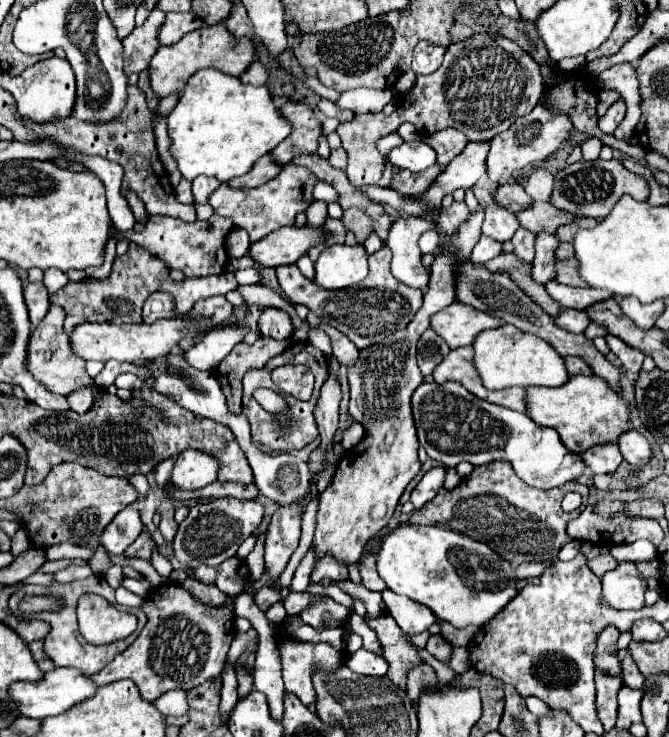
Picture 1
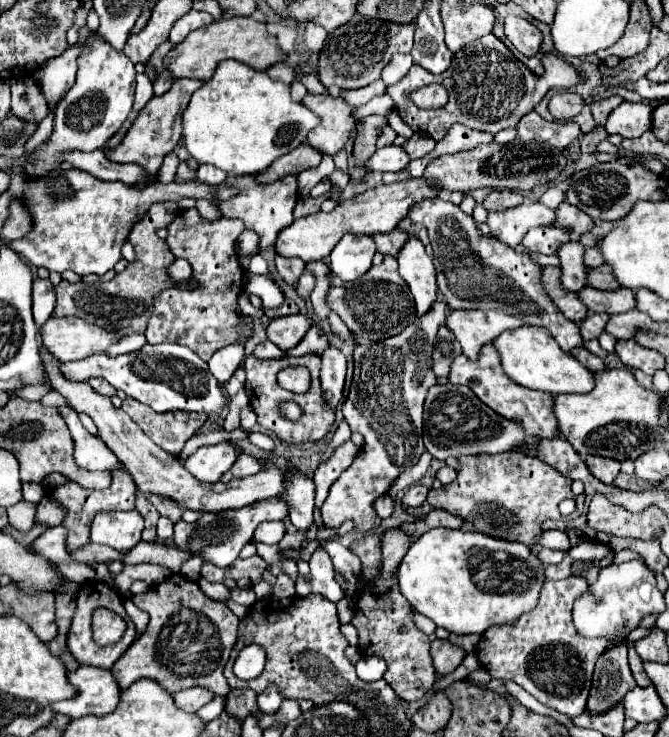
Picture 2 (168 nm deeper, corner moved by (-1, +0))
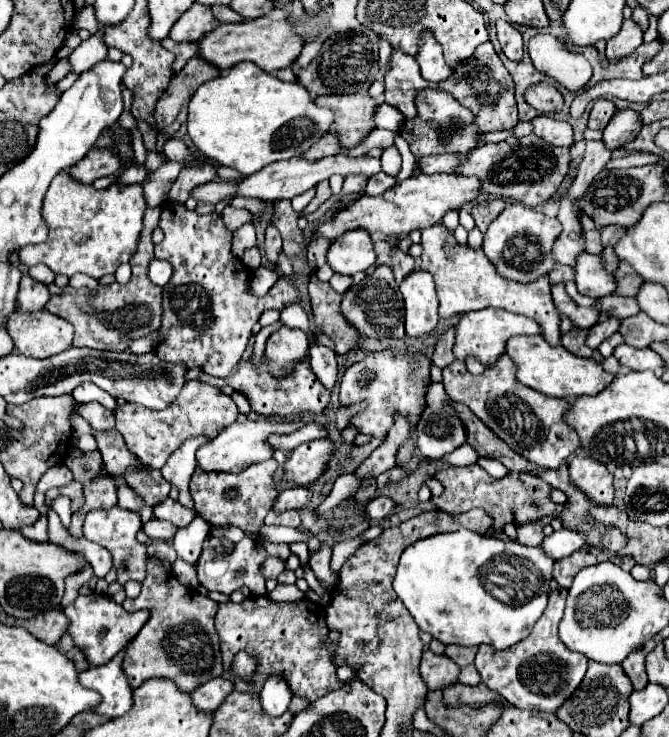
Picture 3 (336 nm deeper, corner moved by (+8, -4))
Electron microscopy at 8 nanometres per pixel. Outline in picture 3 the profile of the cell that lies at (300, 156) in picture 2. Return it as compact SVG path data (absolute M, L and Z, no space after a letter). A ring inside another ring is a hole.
M324 134L324 140L318 140L314 146L310 146L302 158L304 160L320 160L320 158L326 158L326 156L334 156L334 154L340 154L340 144L336 144L336 136L332 134Z

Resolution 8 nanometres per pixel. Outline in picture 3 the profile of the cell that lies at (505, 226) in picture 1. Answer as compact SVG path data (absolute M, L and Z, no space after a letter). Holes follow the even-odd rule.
M512 202L504 208L504 212L488 226L484 234L484 252L496 264L496 272L504 278L512 278L516 282L528 282L536 280L538 276L552 270L554 260L550 254L552 240L560 234L562 224L558 218L550 218L530 206L524 206L520 202ZM514 240L524 240L526 246L512 246Z

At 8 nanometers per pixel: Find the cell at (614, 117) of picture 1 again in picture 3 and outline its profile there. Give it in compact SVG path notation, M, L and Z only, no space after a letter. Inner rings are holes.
M626 108L626 110L618 110L612 120L608 122L608 126L604 128L604 144L610 148L610 150L616 150L620 148L622 144L626 142L632 142L638 132L642 130L642 120L640 120L640 114L632 108Z

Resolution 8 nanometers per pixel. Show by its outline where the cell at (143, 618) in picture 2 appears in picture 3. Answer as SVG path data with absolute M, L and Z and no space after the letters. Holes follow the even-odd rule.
M122 650L116 654L106 666L92 666L78 674L84 688L92 688L102 696L102 702L90 708L90 712L116 718L132 708L132 688L122 672L124 652Z

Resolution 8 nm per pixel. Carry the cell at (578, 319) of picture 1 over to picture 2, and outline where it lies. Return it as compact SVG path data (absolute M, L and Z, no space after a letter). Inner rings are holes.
M591 314L587 316L579 328L581 328L581 336L585 340L593 340L593 338L599 338L603 332L605 332L605 324L609 320L609 314Z

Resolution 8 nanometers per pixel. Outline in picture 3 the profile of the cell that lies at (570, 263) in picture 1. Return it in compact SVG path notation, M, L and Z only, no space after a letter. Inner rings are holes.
M624 262L618 264L618 270L614 272L616 276L616 296L634 296L636 288L642 284L642 280L636 276L636 272L632 272L632 268L628 268Z

